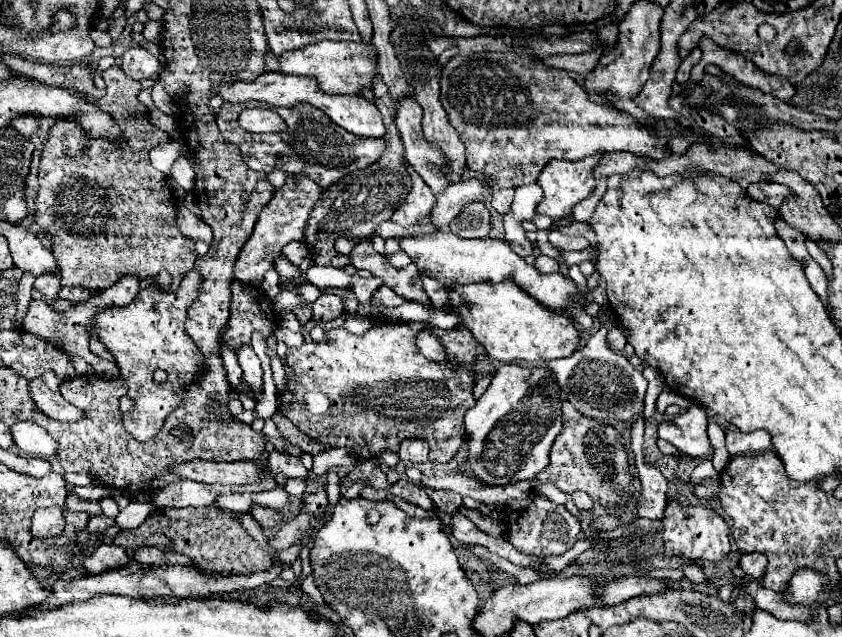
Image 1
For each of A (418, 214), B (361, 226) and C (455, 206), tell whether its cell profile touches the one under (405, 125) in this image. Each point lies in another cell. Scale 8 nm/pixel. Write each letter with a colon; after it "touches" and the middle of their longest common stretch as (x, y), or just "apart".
A: touches (419, 175)
B: touches (398, 131)
C: touches (442, 190)

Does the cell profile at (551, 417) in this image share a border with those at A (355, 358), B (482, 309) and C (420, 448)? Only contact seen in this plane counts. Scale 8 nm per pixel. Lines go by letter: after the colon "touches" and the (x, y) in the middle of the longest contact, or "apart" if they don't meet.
A: touches (463, 422)
B: touches (520, 364)
C: apart

